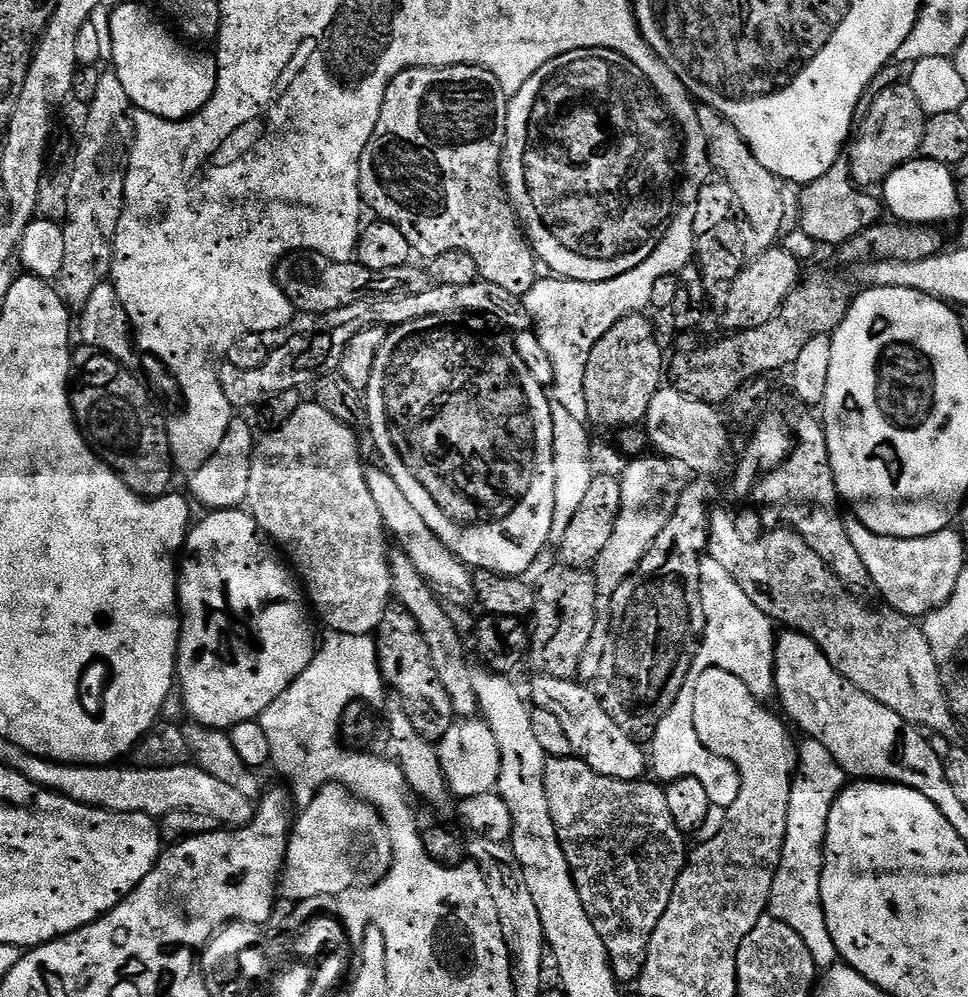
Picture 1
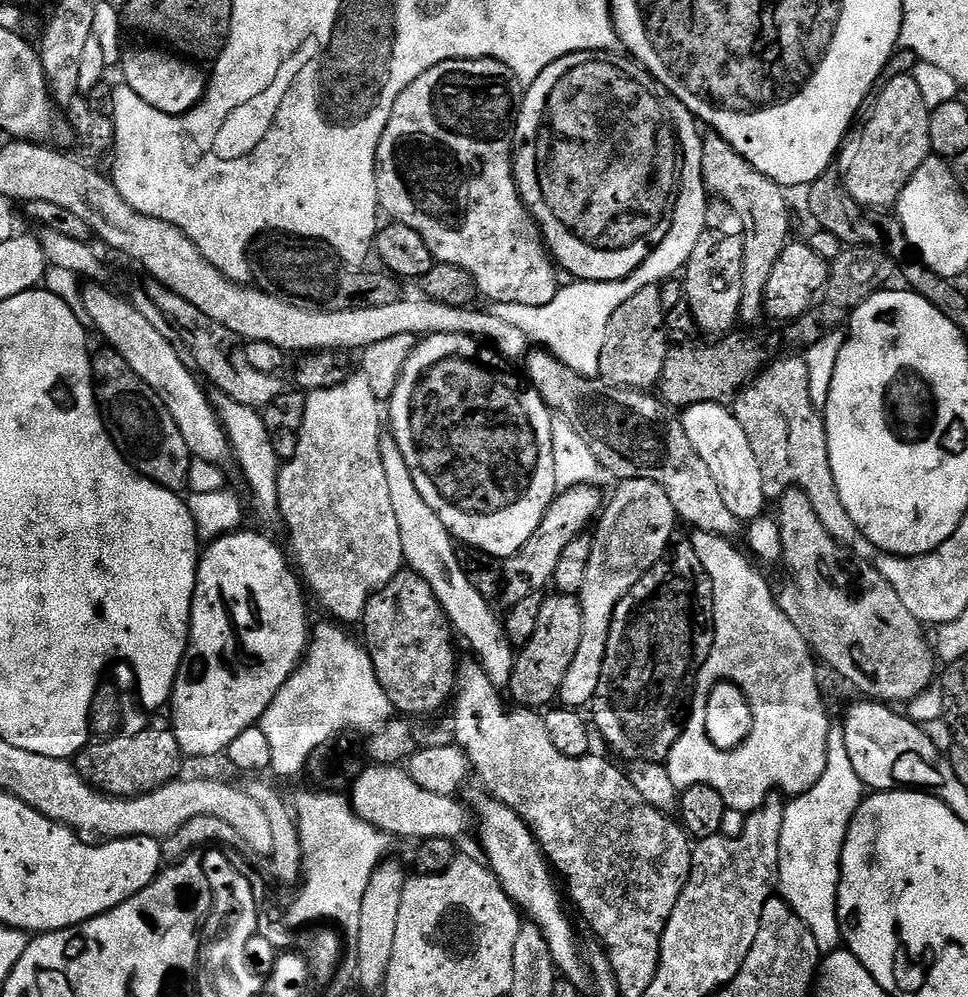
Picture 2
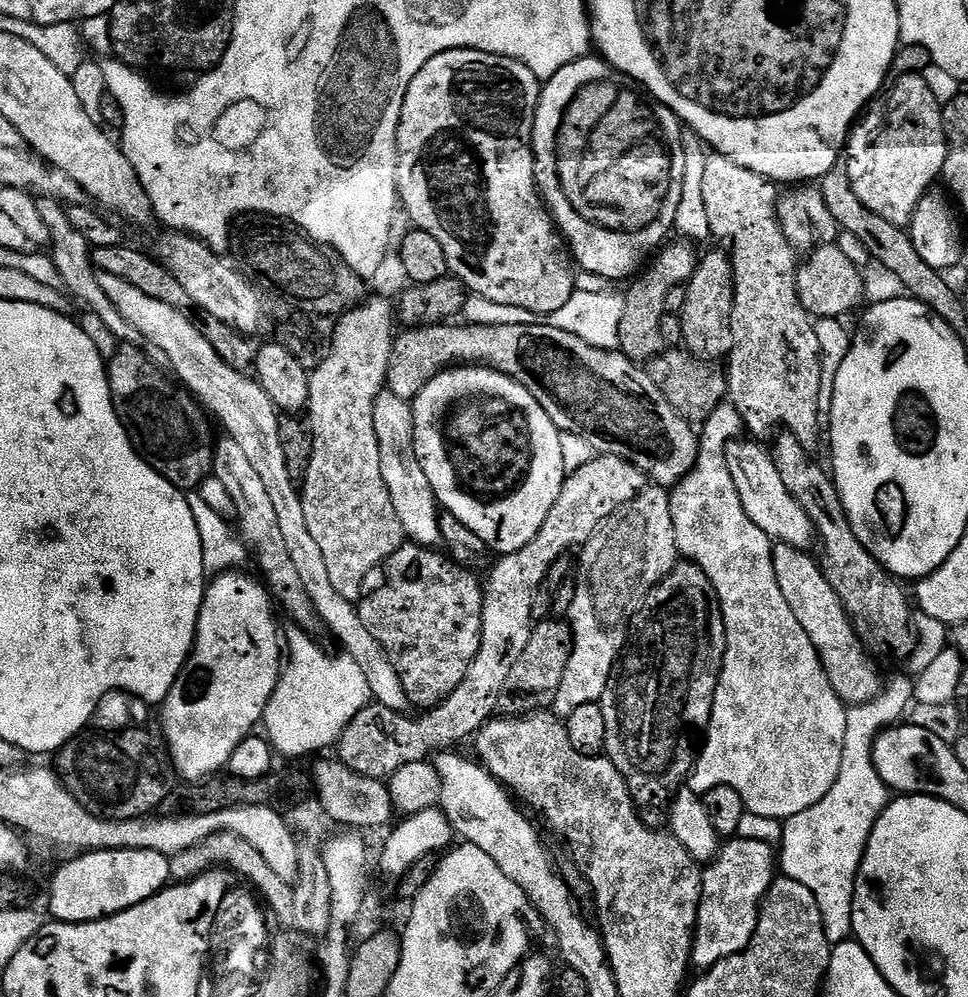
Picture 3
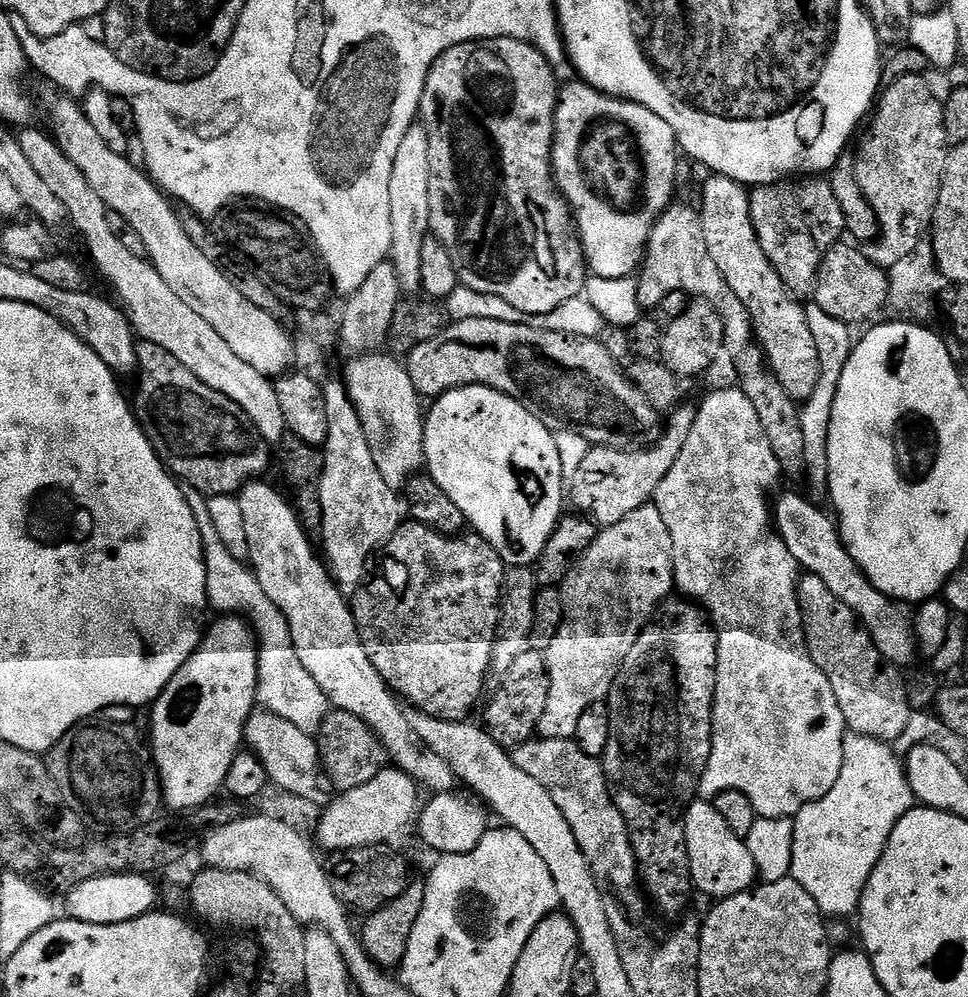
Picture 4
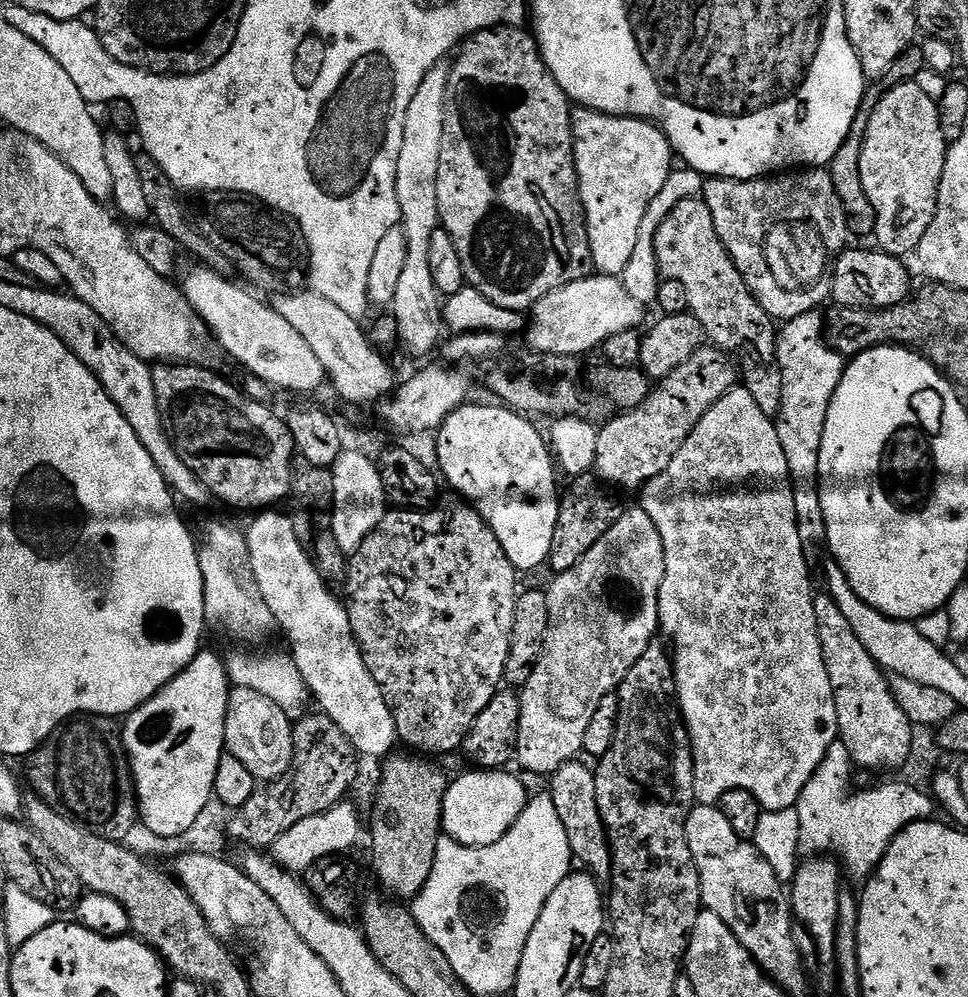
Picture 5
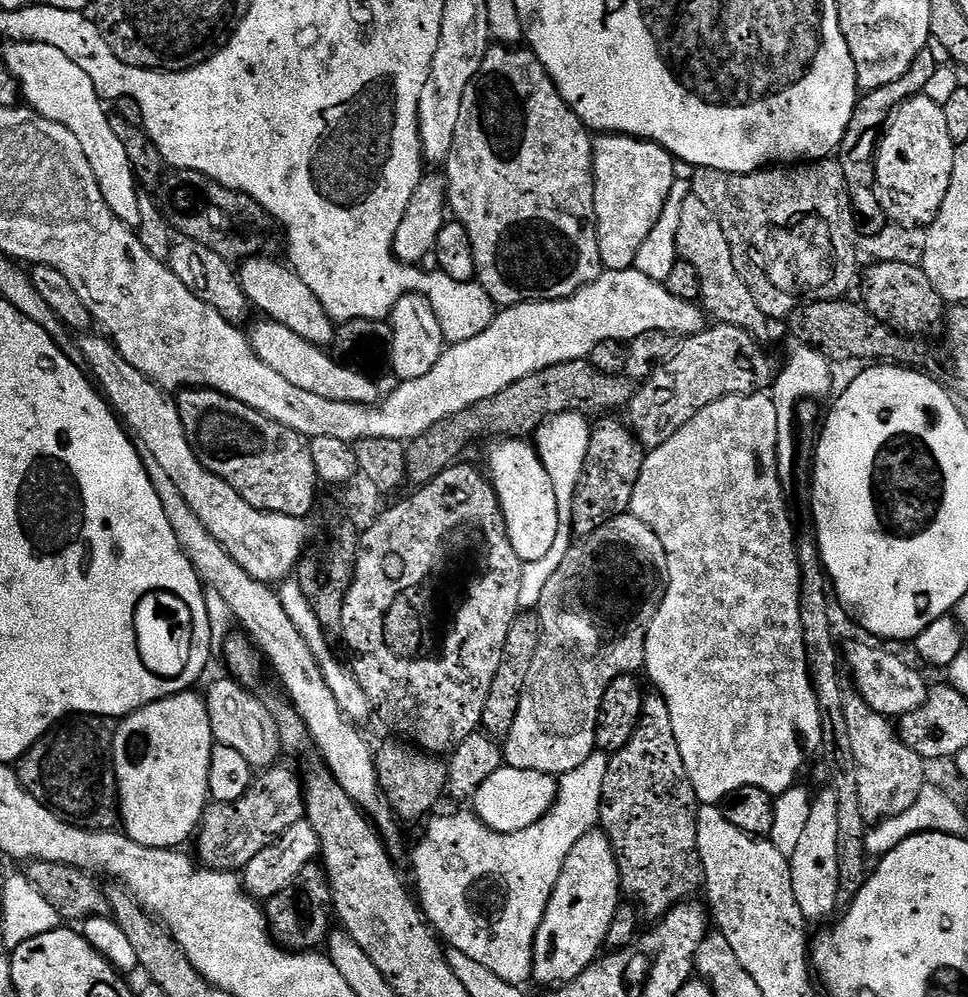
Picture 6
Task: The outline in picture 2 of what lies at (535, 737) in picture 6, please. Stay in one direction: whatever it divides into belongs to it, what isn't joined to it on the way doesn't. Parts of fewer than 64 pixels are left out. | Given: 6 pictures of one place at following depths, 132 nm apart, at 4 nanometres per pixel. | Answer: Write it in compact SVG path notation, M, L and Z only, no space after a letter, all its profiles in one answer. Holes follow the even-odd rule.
M626 480L619 485L621 488L613 494L612 500L607 501L606 507L601 511L598 517L598 523L595 525L596 532L592 536L592 549L590 550L590 567L586 570L586 582L582 582L582 590L578 597L580 605L582 606L582 614L584 615L584 625L582 626L582 642L578 646L578 654L574 654L574 662L570 662L570 670L566 670L566 678L562 682L560 687L560 695L558 697L559 703L566 708L575 708L577 710L583 709L584 707L591 705L592 699L596 696L596 691L598 690L598 682L602 678L602 662L606 658L606 642L608 641L608 635L610 634L610 626L612 625L612 615L614 610L618 606L618 602L622 602L622 598L626 598L626 594L636 583L645 576L655 564L660 561L665 552L668 551L673 539L676 524L678 525L678 517L674 506L670 506L670 498L666 498L666 490L662 486L658 486L654 482L649 480Z

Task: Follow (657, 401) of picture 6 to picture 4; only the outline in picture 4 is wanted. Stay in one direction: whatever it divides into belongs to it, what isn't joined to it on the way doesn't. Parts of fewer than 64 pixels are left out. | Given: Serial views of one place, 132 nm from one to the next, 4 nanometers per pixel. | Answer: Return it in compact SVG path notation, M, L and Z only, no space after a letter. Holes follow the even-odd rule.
M685 402L679 408L672 409L666 420L666 431L651 448L625 450L589 447L578 474L570 478L571 507L573 504L580 512L593 512L600 516L599 523L607 526L622 522L626 514L634 514L634 510L649 503L655 497L662 478L670 474L670 466L678 462L678 454L682 454L686 438L690 438L690 430L696 421L696 408L690 404Z

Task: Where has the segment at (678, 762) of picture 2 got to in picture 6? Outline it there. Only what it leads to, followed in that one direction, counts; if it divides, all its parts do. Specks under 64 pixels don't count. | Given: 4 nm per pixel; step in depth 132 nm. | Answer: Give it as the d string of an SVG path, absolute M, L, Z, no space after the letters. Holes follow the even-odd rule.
M754 392L750 396L723 396L721 400L710 402L710 406L698 410L698 414L694 414L694 418L690 418L690 422L686 422L686 426L682 426L682 430L678 430L678 434L674 434L668 440L663 440L657 448L651 449L645 455L642 474L638 474L638 482L634 486L631 515L636 516L642 522L646 522L646 526L650 526L650 530L654 530L654 534L658 534L658 542L662 542L662 550L666 550L668 555L668 589L664 591L660 608L654 614L654 622L650 622L650 630L646 634L643 671L648 672L649 678L656 683L655 691L663 698L670 710L670 722L674 726L674 738L678 738L678 750L682 750L682 762L686 766L686 774L694 786L694 794L701 805L719 805L721 800L725 800L731 792L742 786L758 786L776 798L781 792L787 791L797 783L798 777L796 775L804 768L804 755L807 752L817 751L822 742L822 718L818 710L818 698L814 694L812 679L808 673L806 642L804 641L804 627L802 626L802 614L800 613L800 563L796 553L798 532L792 529L792 516L788 513L787 502L784 501L784 484L780 481L780 476L782 477L782 469L778 466L778 410L774 410L771 395L764 392Z

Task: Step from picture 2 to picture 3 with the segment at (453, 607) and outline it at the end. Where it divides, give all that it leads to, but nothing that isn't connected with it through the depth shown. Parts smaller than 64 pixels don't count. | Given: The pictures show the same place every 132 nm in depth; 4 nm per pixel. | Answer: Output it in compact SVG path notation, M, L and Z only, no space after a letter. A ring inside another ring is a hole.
M381 392L374 406L374 434L378 434L382 482L386 482L390 502L394 502L394 511L398 513L398 522L402 522L405 537L423 548L436 548L441 543L441 509L430 486L430 478L426 478L426 470L422 470L414 450L414 414L411 403L398 398L398 394L393 392Z

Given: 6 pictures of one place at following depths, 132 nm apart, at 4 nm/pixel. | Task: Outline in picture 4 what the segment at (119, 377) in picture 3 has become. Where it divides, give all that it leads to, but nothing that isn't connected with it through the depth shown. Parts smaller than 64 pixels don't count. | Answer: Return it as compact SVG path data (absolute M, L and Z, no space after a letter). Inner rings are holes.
M140 340L136 346L136 367L140 385L134 396L134 411L143 428L146 438L156 448L161 460L169 472L184 484L194 486L194 490L205 496L236 496L241 488L263 477L268 468L270 445L255 428L238 403L218 390L200 381L197 374L192 374L186 366L178 362L174 355L154 342Z

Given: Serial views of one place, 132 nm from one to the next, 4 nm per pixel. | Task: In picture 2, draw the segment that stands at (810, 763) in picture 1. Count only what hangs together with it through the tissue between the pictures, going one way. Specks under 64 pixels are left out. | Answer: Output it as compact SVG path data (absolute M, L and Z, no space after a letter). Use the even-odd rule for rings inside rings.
M833 726L828 739L826 770L808 792L793 796L785 803L780 827L780 867L778 868L778 896L806 922L821 953L837 951L841 947L840 923L836 899L840 885L840 859L846 834L866 789L846 754L846 738L839 727Z

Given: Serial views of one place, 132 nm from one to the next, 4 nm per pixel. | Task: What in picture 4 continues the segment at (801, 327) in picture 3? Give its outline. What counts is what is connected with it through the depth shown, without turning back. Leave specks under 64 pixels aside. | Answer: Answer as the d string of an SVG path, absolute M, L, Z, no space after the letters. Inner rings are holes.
M712 174L707 178L704 205L699 205L698 211L704 220L710 258L714 258L718 270L722 270L722 278L730 282L730 290L738 294L738 302L746 306L756 331L756 343L763 350L772 375L778 378L793 400L808 400L810 394L814 394L814 386L818 386L820 363L805 305L800 305L796 301L799 299L788 291L758 242L750 214L749 189L729 176Z

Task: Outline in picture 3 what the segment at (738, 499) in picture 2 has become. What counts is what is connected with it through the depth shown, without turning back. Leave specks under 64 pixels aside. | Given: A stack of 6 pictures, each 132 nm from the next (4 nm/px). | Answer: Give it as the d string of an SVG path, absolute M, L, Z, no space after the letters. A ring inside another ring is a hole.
M737 438L725 450L726 466L734 480L734 490L742 500L742 510L750 514L750 522L758 526L773 542L789 544L795 548L811 549L817 539L812 519L802 510L797 493L790 487L785 473L778 470L775 459L759 448L759 443L748 438Z

